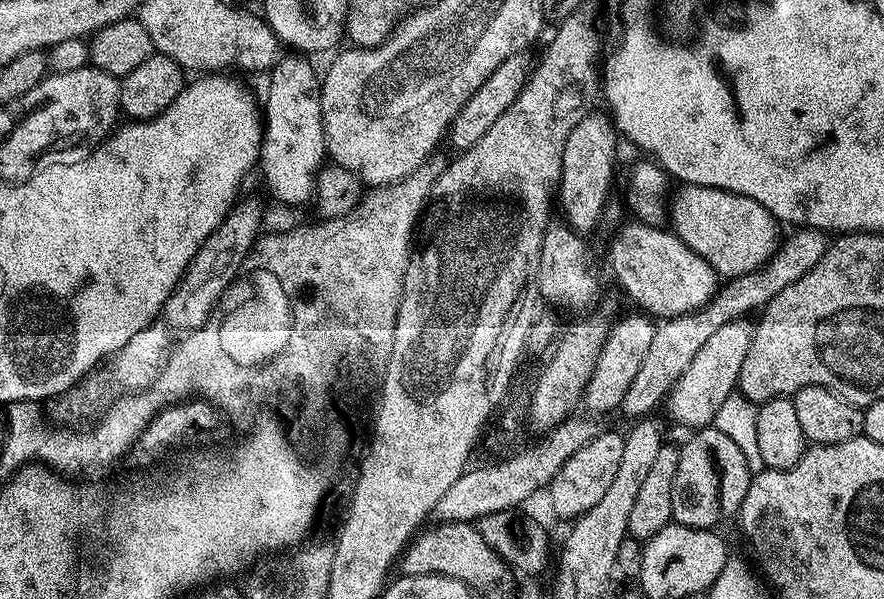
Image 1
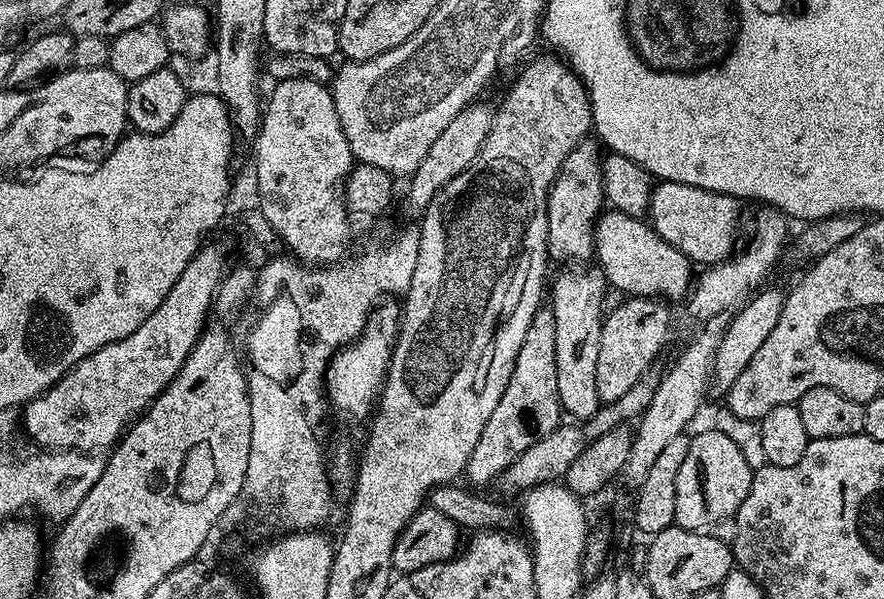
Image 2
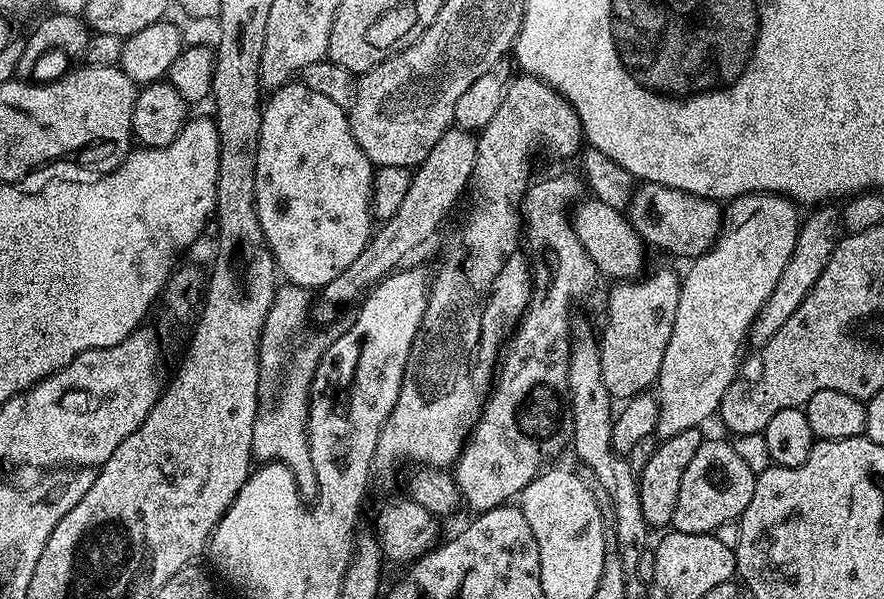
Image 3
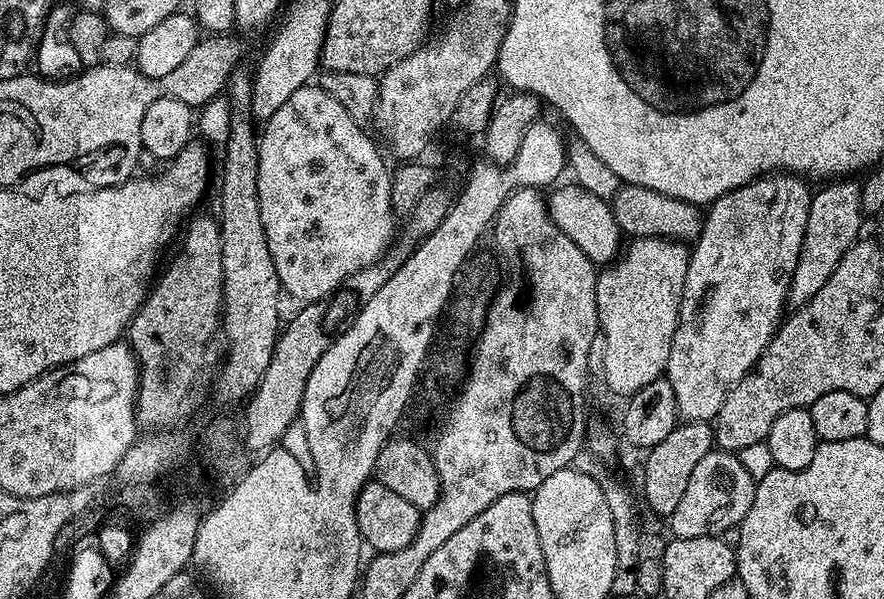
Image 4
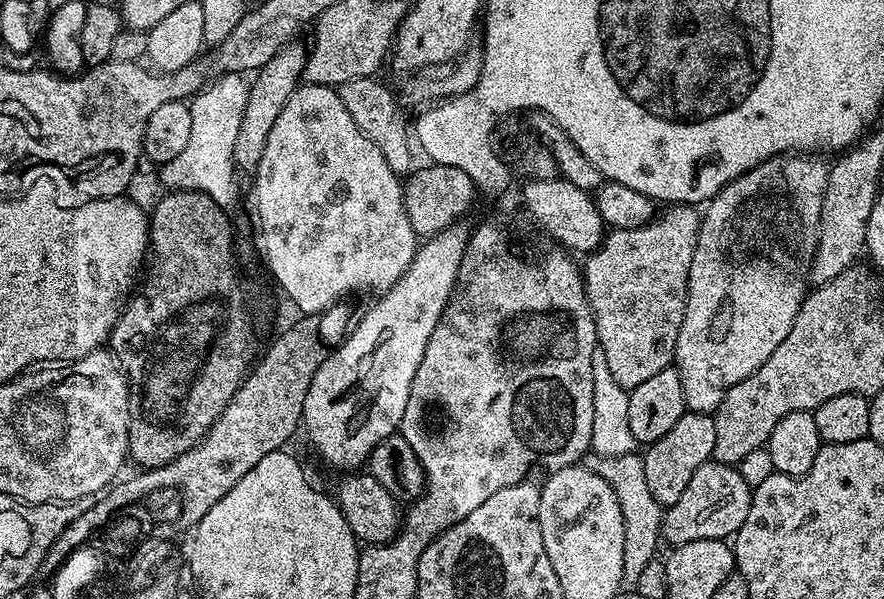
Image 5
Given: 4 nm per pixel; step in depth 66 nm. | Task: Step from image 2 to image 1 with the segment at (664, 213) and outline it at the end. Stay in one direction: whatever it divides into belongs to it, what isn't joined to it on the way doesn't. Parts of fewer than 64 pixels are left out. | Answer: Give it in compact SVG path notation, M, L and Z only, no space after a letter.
M685 183L679 187L677 192L675 189L671 193L666 208L671 231L679 240L686 242L694 254L701 256L715 270L717 277L750 274L750 270L768 263L782 239L782 228L776 217L768 213L766 206L754 202L754 198L721 188Z

